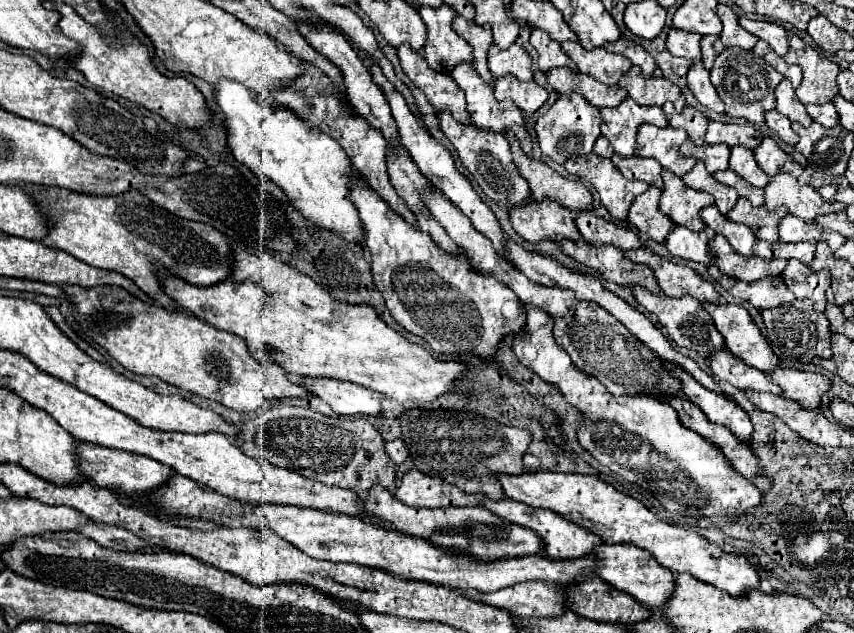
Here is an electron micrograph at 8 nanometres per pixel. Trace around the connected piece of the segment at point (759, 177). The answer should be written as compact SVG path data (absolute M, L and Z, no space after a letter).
M733 147L731 149L729 167L735 173L739 173L747 183L751 183L753 187L765 189L769 183L769 177L763 173L763 169L759 169L757 161L753 159L753 151L747 147Z

